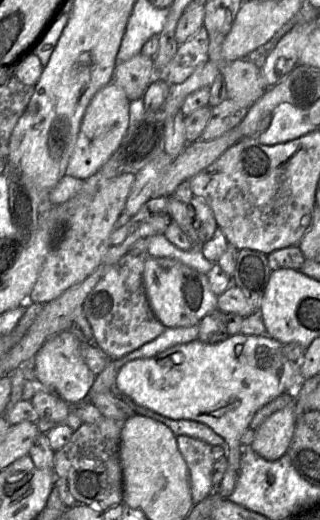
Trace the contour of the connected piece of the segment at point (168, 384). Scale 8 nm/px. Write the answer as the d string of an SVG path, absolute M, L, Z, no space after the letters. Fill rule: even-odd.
M231 335L226 340L221 341L216 344L206 344L196 339L194 341L178 344L172 346L163 352L156 354L150 358L142 358L135 359L124 366L122 366L117 374L116 378L116 388L117 390L127 399L131 400L133 403L146 407L160 415L168 417L170 419L190 419L195 420L201 423L206 424L210 428L212 428L216 433L225 438L225 441L228 445L228 464L229 468L233 468L234 471L238 473L241 466L241 456L242 456L242 444L241 444L241 436L244 431L249 427L252 418L255 413L265 404L272 401L274 398L279 396L280 394L287 391L296 391L296 388L303 381L300 374L300 367L298 363L293 363L289 359L287 359L282 352L283 344L278 340L272 338L271 336L265 335Z

